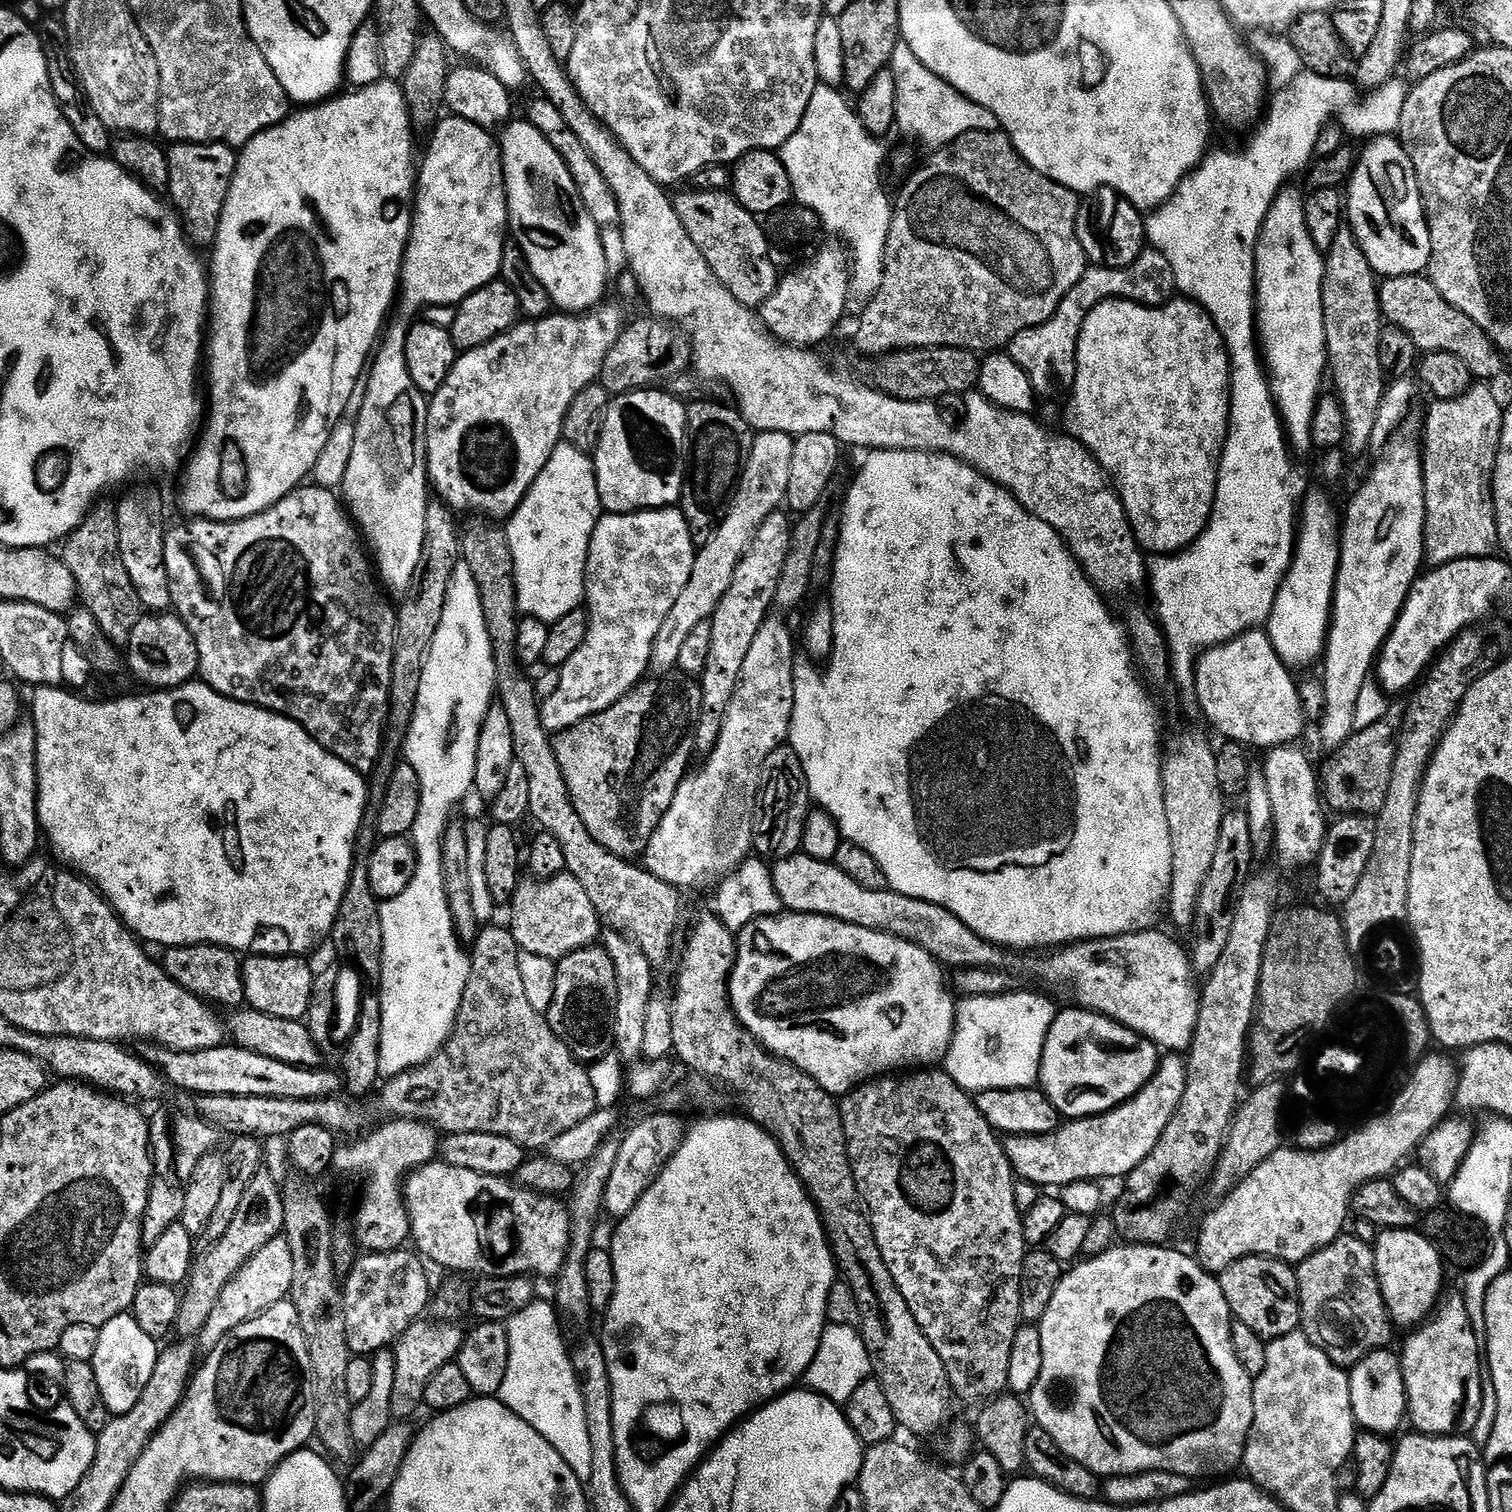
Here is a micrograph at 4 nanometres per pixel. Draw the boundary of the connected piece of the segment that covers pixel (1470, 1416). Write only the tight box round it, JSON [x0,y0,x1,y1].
[1400,1292,1486,1436]

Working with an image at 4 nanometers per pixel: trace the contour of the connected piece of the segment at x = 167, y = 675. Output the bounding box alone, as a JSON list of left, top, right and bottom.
[126,612,199,690]

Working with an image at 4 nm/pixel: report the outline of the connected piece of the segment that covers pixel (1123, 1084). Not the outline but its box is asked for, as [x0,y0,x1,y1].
[1038,1006,1162,1118]

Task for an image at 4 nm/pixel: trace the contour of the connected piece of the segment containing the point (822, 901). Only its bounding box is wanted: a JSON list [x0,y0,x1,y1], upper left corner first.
[771,852,986,956]

